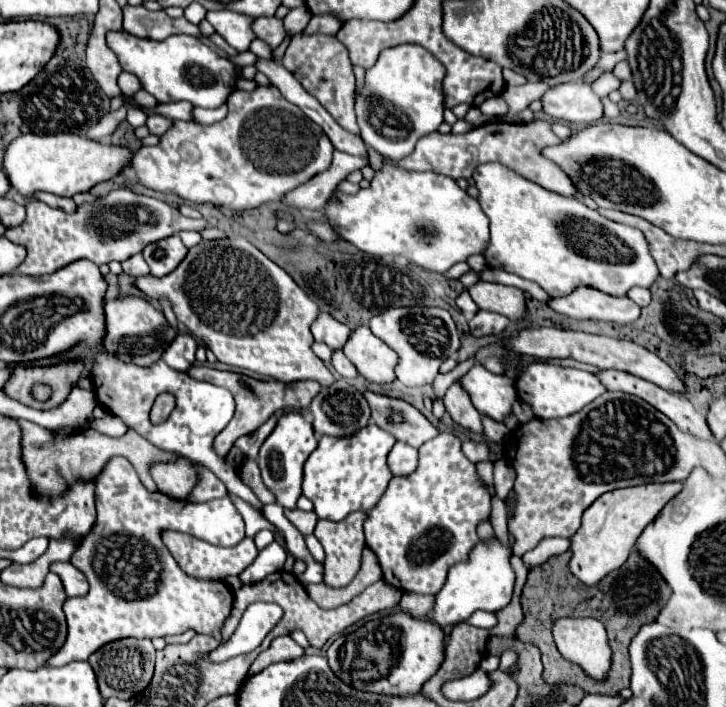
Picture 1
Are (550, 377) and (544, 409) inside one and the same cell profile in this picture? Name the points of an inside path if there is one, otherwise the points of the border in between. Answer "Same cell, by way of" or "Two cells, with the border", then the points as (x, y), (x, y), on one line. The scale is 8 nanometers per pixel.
Same cell, by way of (540, 401), (540, 410)

